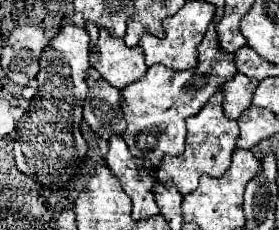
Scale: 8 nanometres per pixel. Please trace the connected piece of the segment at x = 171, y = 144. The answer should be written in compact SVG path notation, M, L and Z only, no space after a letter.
M209 23L209 29L199 45L199 63L195 69L177 73L163 65L153 65L139 79L129 83L123 89L123 111L127 121L127 131L123 135L131 155L149 159L155 167L163 155L179 155L185 149L185 119L197 115L203 105L219 91L219 87L233 79L237 73L235 53L225 53L219 45L215 23Z

